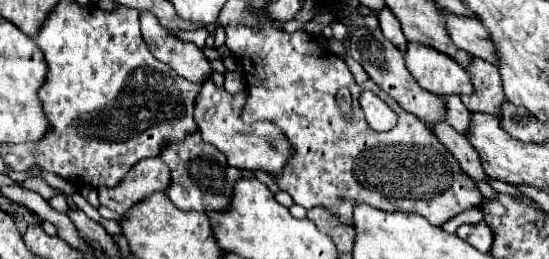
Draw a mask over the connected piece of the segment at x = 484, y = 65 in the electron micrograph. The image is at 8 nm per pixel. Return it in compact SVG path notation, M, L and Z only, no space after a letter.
M473 57L467 67L467 73L471 75L475 91L471 95L463 95L461 101L467 105L469 111L497 115L497 107L505 99L497 67L479 57Z

